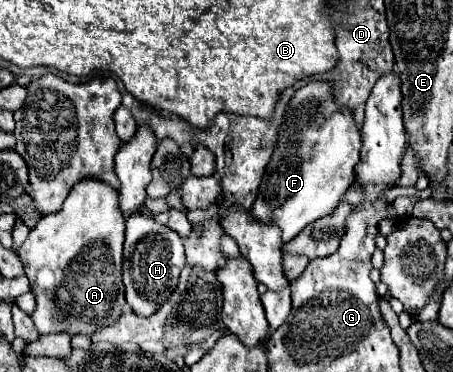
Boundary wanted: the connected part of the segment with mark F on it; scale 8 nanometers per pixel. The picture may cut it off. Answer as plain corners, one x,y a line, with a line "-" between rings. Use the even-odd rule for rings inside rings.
313,81
307,87
297,89
289,103
289,111
285,113
277,149
253,203
253,219
277,225
283,243
297,237
309,223
331,215
339,205
341,195
353,183
359,151
361,135
353,113
333,101
331,83

